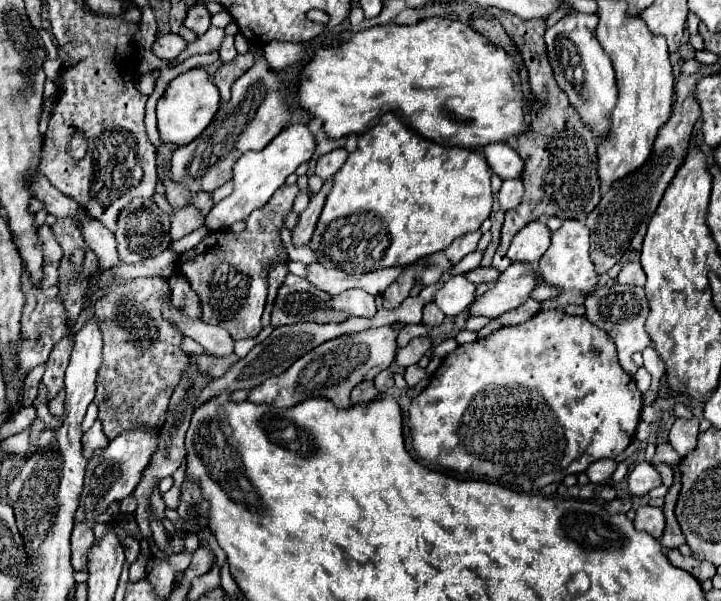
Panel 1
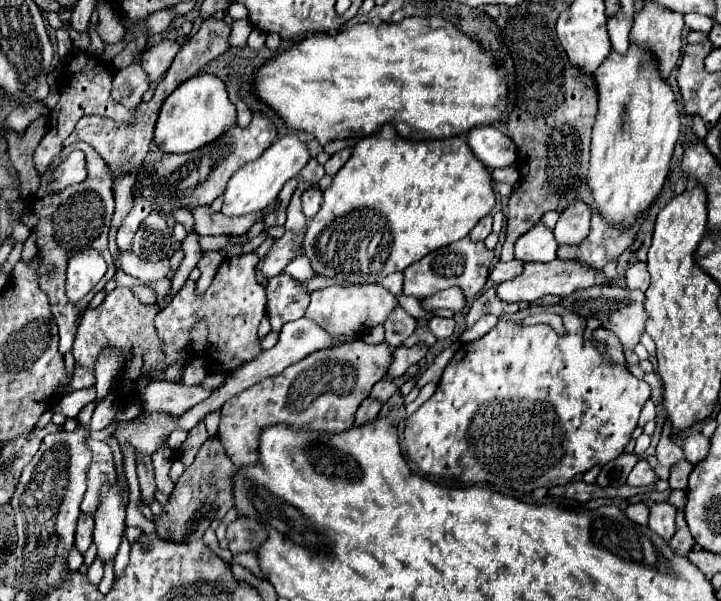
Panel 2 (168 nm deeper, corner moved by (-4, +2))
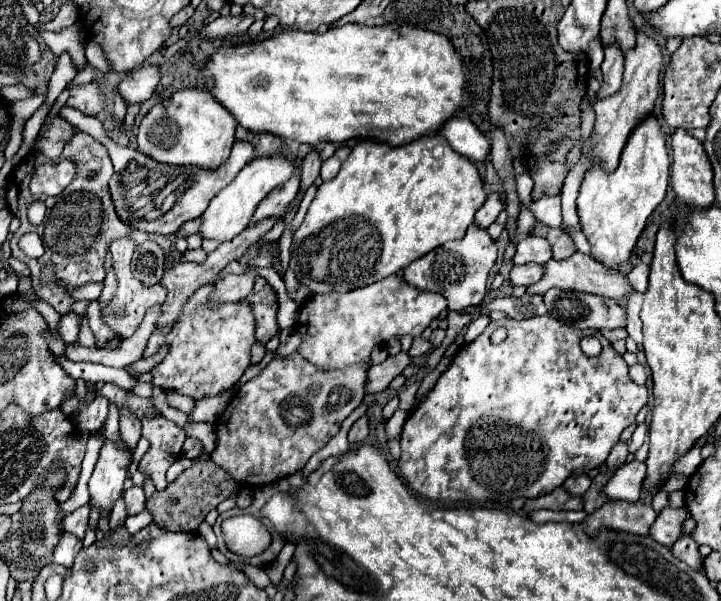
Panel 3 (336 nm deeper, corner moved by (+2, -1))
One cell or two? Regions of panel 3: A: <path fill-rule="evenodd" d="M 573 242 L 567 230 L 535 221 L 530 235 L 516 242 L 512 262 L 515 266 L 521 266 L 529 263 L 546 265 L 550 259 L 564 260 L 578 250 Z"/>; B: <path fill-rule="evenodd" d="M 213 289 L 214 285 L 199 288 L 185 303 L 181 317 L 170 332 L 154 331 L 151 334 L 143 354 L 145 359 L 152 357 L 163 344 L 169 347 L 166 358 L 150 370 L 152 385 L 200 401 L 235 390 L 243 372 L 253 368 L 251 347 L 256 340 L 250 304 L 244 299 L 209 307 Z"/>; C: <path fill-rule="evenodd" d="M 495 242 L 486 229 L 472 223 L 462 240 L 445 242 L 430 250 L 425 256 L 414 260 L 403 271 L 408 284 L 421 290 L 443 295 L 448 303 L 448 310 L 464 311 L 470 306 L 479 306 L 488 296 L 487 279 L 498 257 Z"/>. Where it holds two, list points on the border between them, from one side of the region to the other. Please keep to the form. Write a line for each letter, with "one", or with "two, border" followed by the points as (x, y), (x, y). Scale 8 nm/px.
A: two, border (529, 235), (544, 237), (549, 242), (552, 258)
B: one
C: one

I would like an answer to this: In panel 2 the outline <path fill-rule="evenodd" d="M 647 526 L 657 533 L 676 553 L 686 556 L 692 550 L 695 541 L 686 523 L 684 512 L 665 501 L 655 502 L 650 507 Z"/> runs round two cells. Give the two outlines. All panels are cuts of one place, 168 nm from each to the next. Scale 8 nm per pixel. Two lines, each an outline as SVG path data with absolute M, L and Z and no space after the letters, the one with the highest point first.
M661 501L660 503L655 502L650 507L647 526L666 543L675 534L677 511L674 505L665 501Z
M678 510L676 514L676 531L667 544L676 555L686 556L686 554L692 550L694 543L695 541L686 523L684 512Z

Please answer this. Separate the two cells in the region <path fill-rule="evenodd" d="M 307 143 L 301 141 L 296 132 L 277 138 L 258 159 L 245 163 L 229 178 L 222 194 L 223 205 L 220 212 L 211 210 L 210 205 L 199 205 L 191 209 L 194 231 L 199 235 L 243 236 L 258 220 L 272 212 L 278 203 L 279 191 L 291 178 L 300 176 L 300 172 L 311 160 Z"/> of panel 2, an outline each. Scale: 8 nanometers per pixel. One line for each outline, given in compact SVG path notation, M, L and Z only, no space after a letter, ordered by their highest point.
M296 132L277 138L258 159L245 163L229 178L222 194L223 205L221 213L227 217L255 214L270 205L278 203L279 191L291 178L300 176L300 172L311 160L307 143L301 141Z
M277 204L270 205L255 214L236 217L227 217L221 212L212 211L210 205L195 206L190 212L194 220L194 231L197 231L200 236L243 236L254 222L263 220L264 216L272 212L275 207Z

